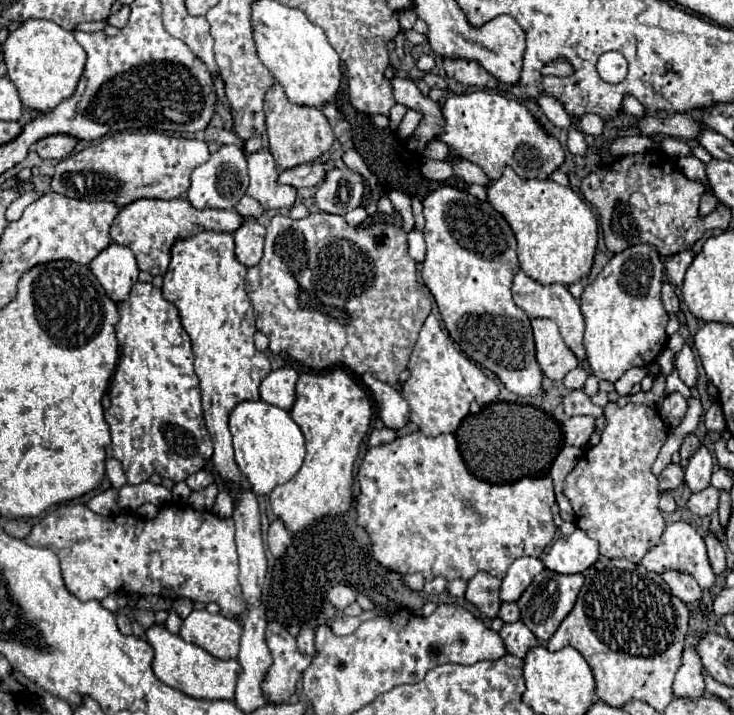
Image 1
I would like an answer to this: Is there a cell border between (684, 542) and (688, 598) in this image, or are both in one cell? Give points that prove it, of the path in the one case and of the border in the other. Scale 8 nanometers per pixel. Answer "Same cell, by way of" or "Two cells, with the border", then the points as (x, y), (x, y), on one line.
Two cells, with the border (661, 575), (665, 570), (668, 569), (686, 572), (687, 574), (691, 574), (691, 576), (695, 578), (695, 580), (699, 583), (699, 586), (704, 591)

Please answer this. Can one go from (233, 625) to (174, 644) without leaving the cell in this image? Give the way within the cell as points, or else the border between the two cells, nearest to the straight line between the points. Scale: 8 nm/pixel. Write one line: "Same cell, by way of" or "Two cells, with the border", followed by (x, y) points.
Two cells, with the border (179, 633), (185, 642), (196, 644), (221, 660), (237, 659)

